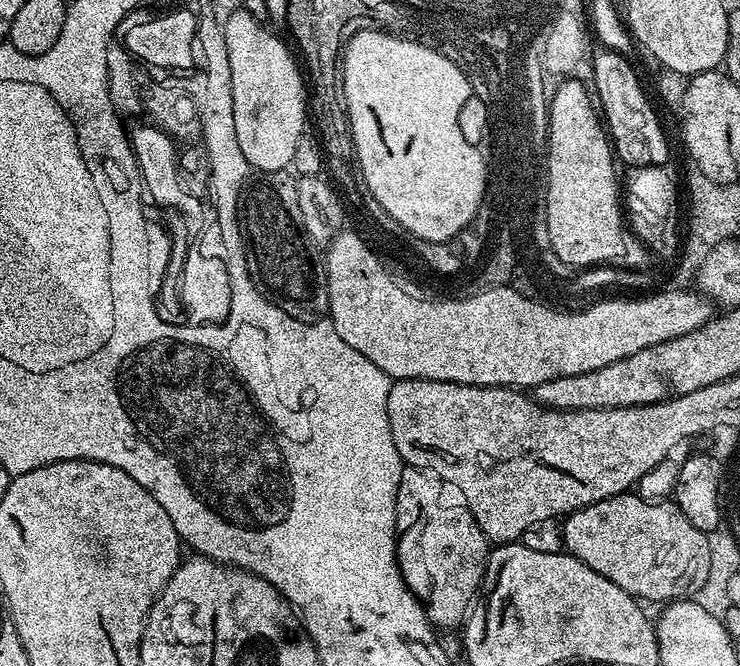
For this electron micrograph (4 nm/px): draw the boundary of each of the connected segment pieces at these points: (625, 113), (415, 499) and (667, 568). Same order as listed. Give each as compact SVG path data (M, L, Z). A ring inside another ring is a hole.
M608 49L597 51L593 55L594 92L602 109L613 151L617 159L621 159L630 168L663 166L668 162L670 154L668 140L633 66L626 60L628 59L623 53Z
M405 467L396 499L396 530L396 560L400 563L400 573L406 586L420 599L433 627L463 625L484 582L484 567L488 565L490 551L488 537L478 526L476 515L468 509L466 494L462 494L454 482L425 469Z
M626 491L620 496L611 496L602 502L579 508L577 512L569 512L563 524L563 547L583 564L590 566L590 570L602 574L602 578L614 582L614 586L626 590L626 594L635 596L640 602L671 602L695 597L714 567L709 533L698 530L698 526L691 524L690 518L686 518L686 514L682 514L682 510L674 502L644 500L637 494Z

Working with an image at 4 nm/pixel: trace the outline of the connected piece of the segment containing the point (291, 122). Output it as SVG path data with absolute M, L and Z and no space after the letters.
M243 10L225 15L222 20L224 41L226 42L226 58L230 62L230 94L232 95L232 109L234 110L234 134L238 134L238 146L246 158L249 169L256 172L282 172L291 165L299 138L306 132L306 128L304 128L304 80L300 77L300 68L296 65L291 50L267 28L268 26L267 23L254 18L250 13Z

